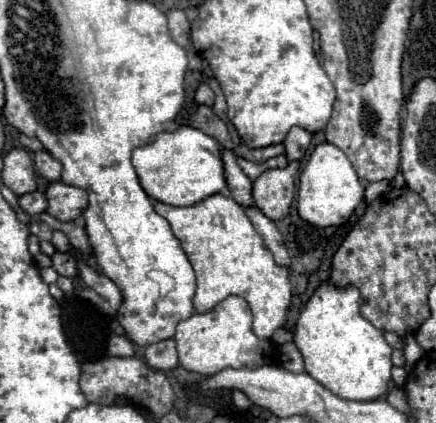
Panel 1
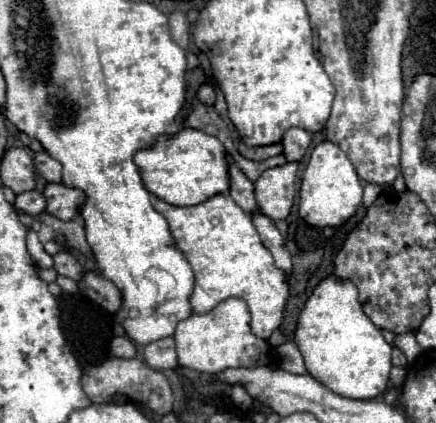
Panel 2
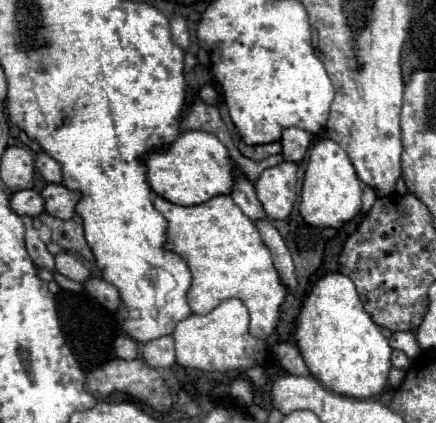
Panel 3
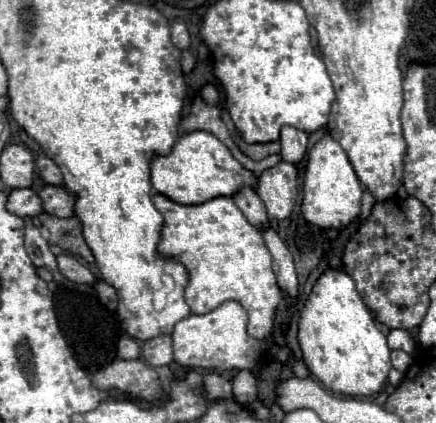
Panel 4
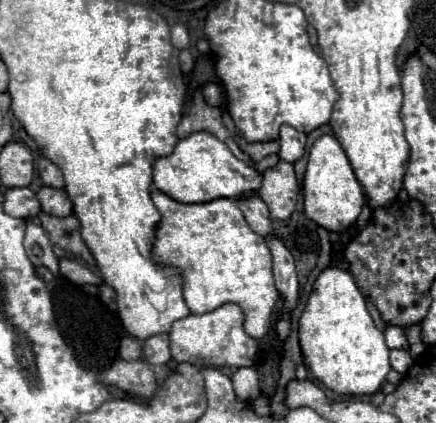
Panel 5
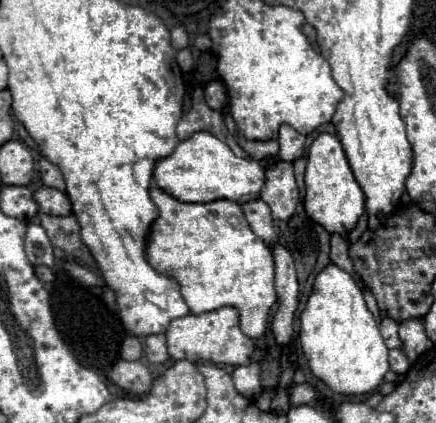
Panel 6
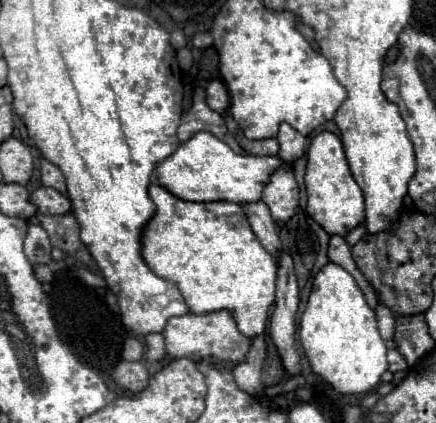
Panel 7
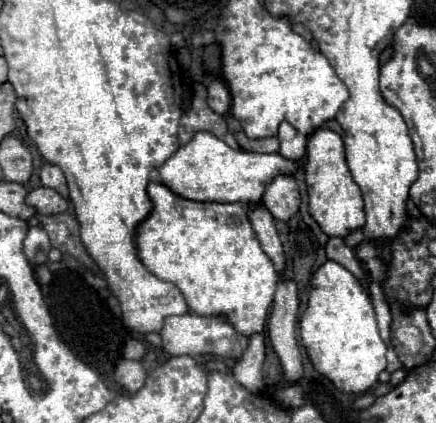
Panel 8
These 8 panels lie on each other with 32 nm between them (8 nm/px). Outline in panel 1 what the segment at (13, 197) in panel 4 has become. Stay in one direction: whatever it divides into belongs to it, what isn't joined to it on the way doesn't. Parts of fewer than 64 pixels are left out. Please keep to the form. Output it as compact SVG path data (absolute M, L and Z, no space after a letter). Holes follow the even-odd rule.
M36 190L36 192L28 192L28 194L18 196L18 206L30 216L38 216L48 208L48 202L44 200L44 194Z

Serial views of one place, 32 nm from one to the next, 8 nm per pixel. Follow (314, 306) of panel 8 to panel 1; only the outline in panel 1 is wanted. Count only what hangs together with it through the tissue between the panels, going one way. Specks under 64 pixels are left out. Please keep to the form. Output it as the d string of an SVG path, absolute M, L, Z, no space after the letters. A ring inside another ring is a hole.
M330 280L322 282L316 292L306 302L294 330L294 344L304 356L306 372L324 384L330 392L344 400L376 400L388 392L390 386L390 370L392 370L392 348L384 340L384 334L376 330L362 314L360 314L360 292L356 286L336 286Z

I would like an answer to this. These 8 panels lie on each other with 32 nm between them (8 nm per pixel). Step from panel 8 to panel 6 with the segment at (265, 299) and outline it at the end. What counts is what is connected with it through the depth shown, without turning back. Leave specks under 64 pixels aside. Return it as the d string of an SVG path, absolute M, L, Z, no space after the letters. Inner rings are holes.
M158 186L150 188L150 198L158 206L158 218L152 222L146 240L146 256L150 266L162 276L168 276L180 284L180 292L192 314L212 312L222 306L236 308L242 332L254 340L260 338L266 332L270 308L276 302L274 258L272 252L264 246L264 242L250 230L242 208L230 200L216 200L208 204L180 202Z

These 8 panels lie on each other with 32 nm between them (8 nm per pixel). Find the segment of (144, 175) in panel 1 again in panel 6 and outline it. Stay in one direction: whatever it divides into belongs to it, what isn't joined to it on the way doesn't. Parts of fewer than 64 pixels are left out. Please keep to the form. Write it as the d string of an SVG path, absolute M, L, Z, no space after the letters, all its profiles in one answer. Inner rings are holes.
M196 132L188 140L180 142L178 148L154 168L156 184L164 188L170 196L176 196L184 202L214 202L214 200L232 200L238 204L260 198L260 190L266 182L268 166L274 166L278 160L264 164L254 158L236 156L226 142L218 140L210 132Z

